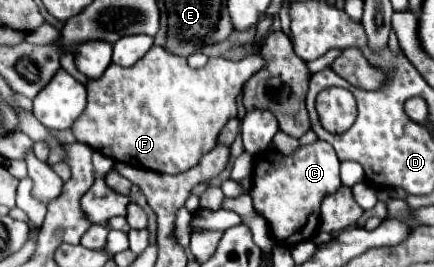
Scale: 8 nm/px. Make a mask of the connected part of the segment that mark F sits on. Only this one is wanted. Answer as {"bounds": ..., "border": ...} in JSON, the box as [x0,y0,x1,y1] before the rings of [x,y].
{"bounds":[71,46,263,174],"border":[[[151,46],[151,50],[133,66],[123,68],[111,64],[101,78],[87,82],[87,108],[83,110],[83,116],[75,120],[71,130],[77,142],[89,144],[97,152],[117,162],[127,162],[135,168],[147,168],[165,174],[185,172],[193,168],[203,154],[215,148],[217,136],[225,122],[237,116],[237,96],[241,94],[243,84],[249,76],[263,68],[263,64],[263,58],[259,54],[253,54],[239,62],[209,58],[203,68],[193,70],[185,58],[173,56],[161,46]]]}

